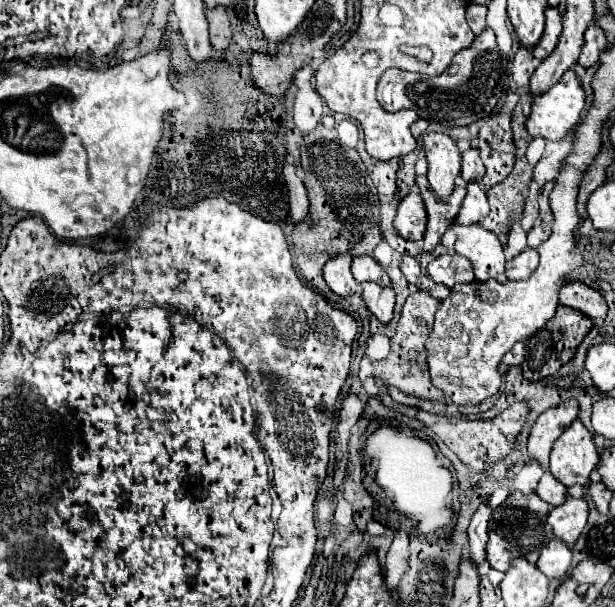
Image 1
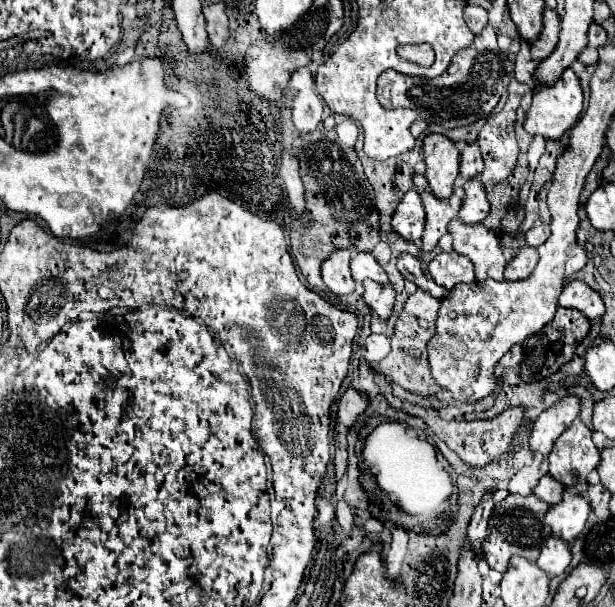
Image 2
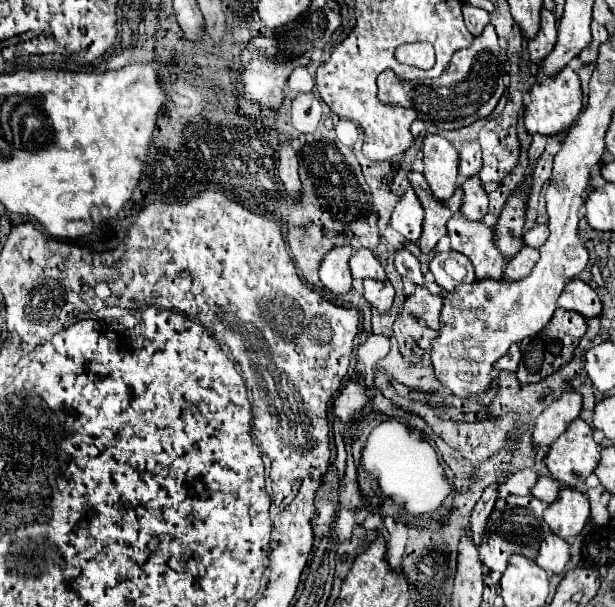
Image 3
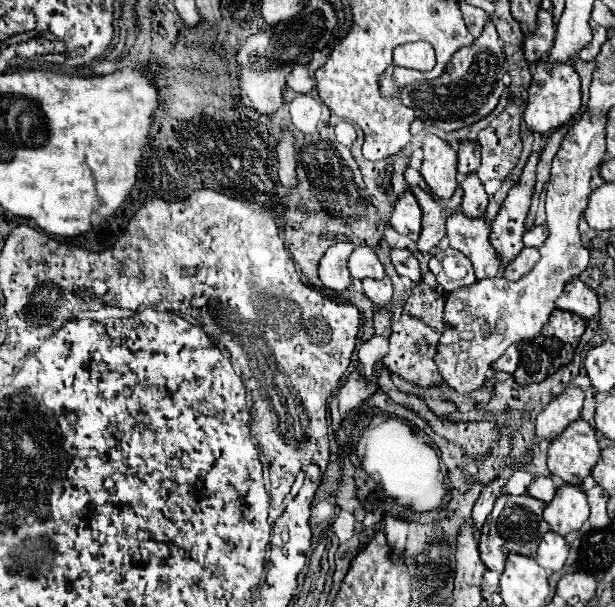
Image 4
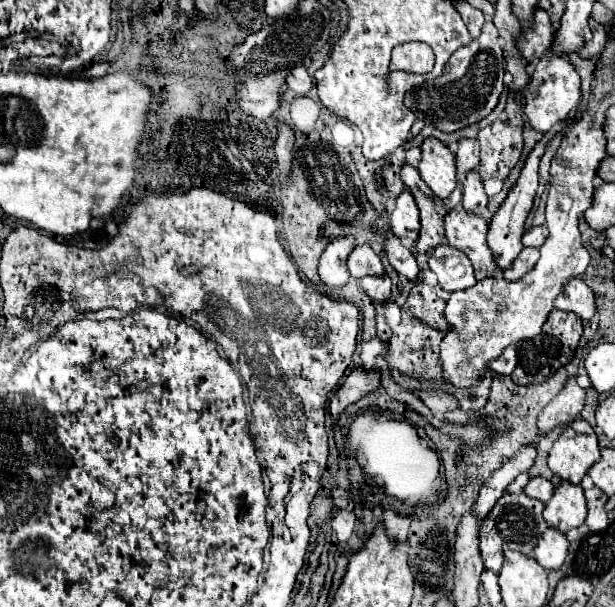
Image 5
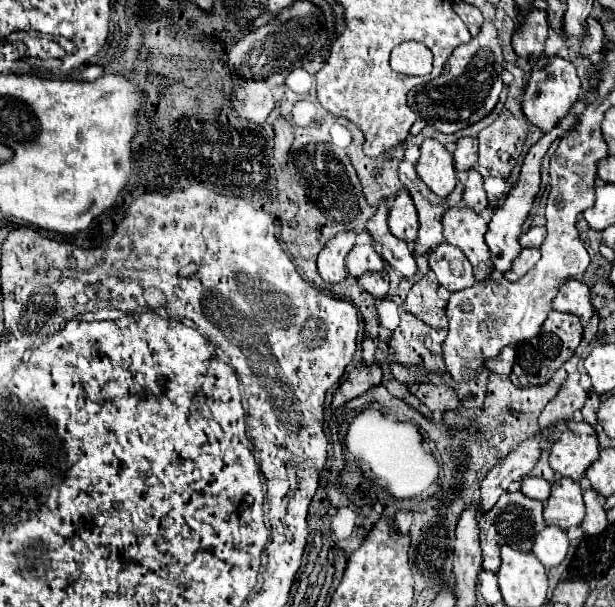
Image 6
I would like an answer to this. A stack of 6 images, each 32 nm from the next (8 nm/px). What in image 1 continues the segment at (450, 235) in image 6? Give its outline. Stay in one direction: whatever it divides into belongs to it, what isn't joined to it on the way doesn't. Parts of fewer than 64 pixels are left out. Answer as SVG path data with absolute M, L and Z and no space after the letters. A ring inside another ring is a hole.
M452 222L450 226L456 232L454 250L462 256L466 256L472 266L478 282L484 282L488 278L494 278L498 282L504 282L504 252L502 244L496 234L486 230L480 224L462 226Z

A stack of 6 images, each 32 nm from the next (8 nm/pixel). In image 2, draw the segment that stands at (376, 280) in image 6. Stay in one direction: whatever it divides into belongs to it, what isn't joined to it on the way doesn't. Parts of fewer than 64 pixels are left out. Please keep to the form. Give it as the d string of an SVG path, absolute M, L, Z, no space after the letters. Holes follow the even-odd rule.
M364 280L364 300L380 318L388 318L394 306L394 288L392 284L376 284L374 280Z

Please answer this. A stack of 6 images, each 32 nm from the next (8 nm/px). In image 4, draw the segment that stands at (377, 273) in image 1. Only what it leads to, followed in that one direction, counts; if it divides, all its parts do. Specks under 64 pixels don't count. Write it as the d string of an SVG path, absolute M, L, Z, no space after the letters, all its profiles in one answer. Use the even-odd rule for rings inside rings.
M358 246L348 258L348 268L354 280L362 278L384 278L384 266L380 264L376 252L368 246Z

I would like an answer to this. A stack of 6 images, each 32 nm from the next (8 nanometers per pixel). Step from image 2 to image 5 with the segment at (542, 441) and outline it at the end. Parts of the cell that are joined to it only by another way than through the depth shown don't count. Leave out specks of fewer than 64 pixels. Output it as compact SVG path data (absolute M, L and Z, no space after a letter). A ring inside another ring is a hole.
M576 374L570 376L568 384L564 384L562 392L550 400L550 404L538 416L540 434L548 434L556 426L568 424L576 420L580 410L584 408L586 392L576 384Z

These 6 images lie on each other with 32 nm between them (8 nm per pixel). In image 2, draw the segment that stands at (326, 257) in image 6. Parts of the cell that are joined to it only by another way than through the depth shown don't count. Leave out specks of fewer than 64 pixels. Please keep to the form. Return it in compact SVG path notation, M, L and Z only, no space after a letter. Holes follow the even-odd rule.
M338 250L328 256L322 266L322 280L334 294L350 294L354 290L354 280L350 276L350 250Z

